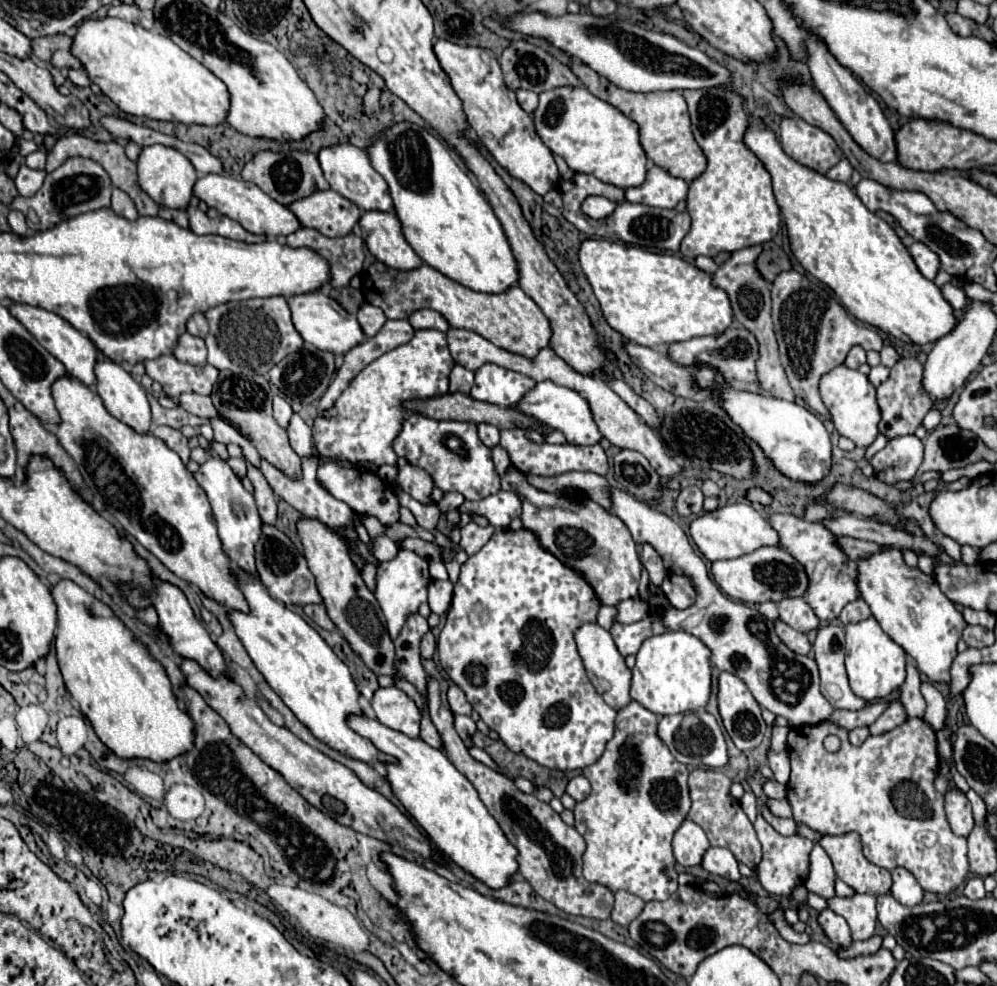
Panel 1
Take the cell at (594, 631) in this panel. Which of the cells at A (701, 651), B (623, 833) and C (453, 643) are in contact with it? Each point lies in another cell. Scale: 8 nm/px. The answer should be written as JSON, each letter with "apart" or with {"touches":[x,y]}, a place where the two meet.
{"A":{"touches":[629,685]},"B":{"touches":[624,706]},"C":{"touches":[585,669]}}

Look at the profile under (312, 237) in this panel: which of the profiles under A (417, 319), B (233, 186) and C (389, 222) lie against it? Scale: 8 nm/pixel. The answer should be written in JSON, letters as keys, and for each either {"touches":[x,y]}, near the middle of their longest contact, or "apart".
{"A":"apart","B":{"touches":[293,232]},"C":{"touches":[362,238]}}

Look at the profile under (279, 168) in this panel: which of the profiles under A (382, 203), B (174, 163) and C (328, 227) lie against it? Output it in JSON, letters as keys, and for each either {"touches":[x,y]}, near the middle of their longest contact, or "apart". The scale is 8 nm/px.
{"A":{"touches":[322,172]},"B":"apart","C":{"touches":[308,195]}}

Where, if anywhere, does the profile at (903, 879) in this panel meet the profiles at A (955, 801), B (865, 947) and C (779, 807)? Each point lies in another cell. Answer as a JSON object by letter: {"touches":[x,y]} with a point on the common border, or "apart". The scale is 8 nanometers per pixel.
{"A":"apart","B":"apart","C":"apart"}

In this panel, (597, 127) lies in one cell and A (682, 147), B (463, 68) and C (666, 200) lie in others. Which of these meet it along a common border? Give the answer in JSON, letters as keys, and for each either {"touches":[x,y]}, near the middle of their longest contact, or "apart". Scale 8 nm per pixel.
{"A":{"touches":[620,113]},"B":{"touches":[540,136]},"C":{"touches":[644,178]}}

